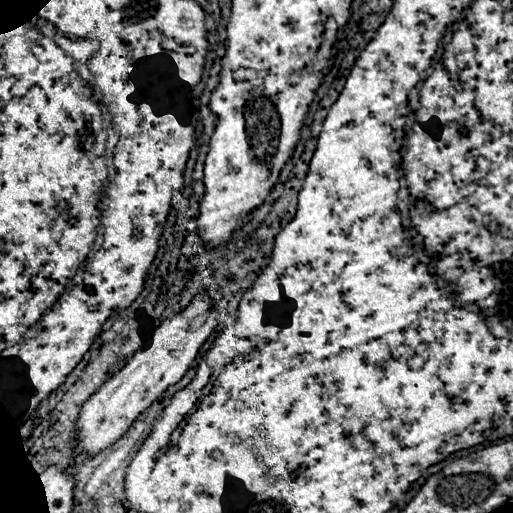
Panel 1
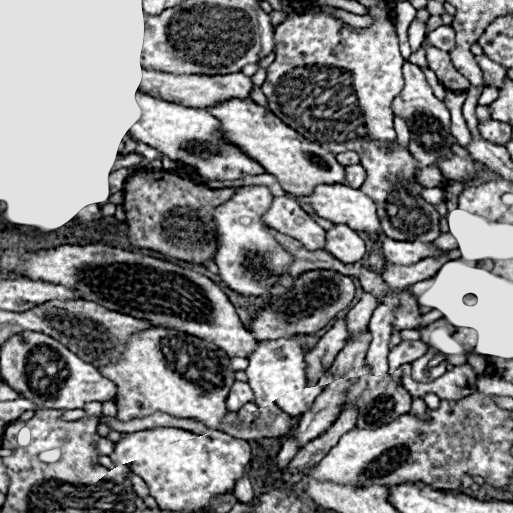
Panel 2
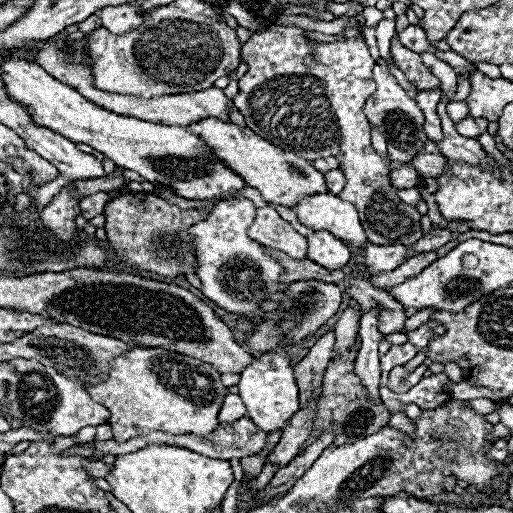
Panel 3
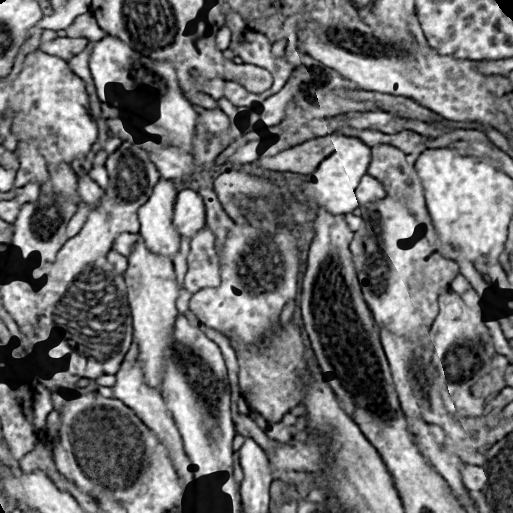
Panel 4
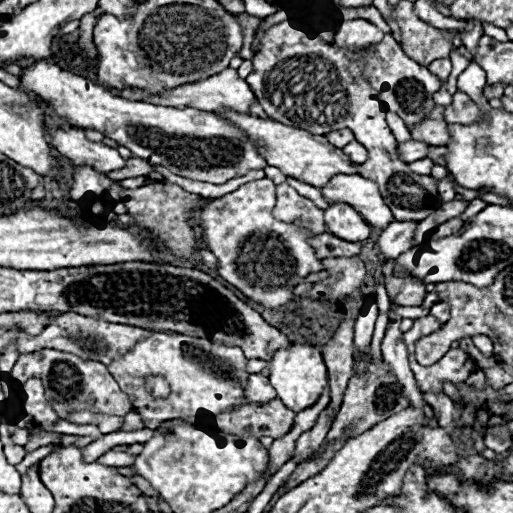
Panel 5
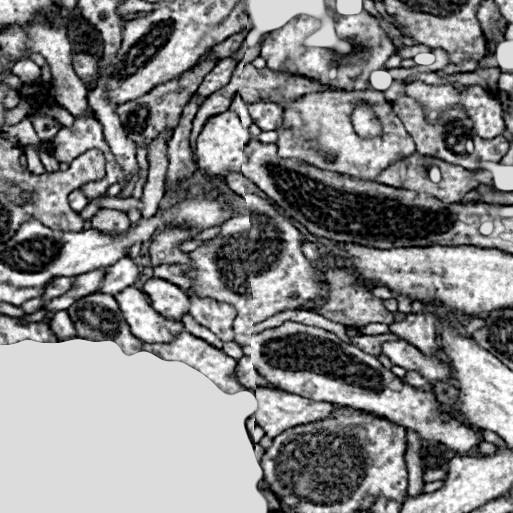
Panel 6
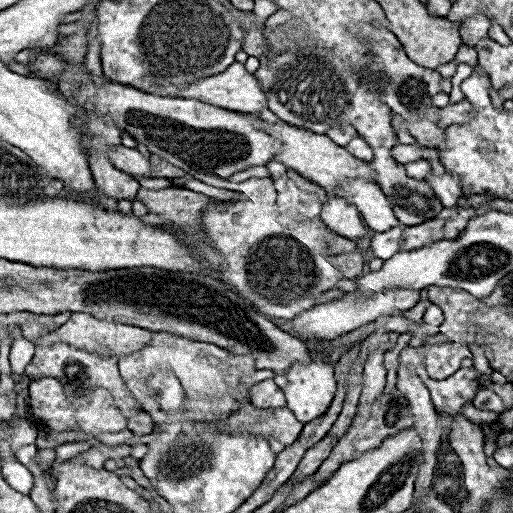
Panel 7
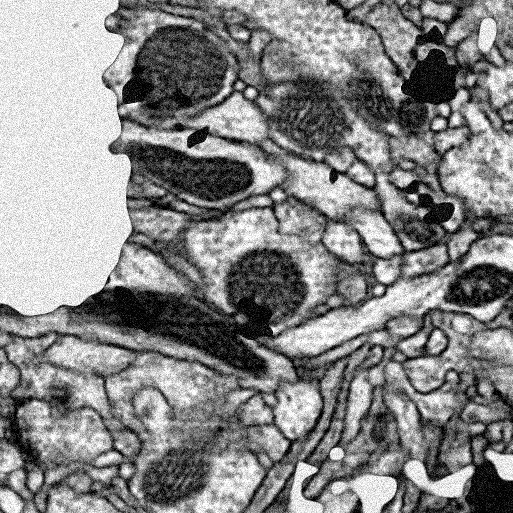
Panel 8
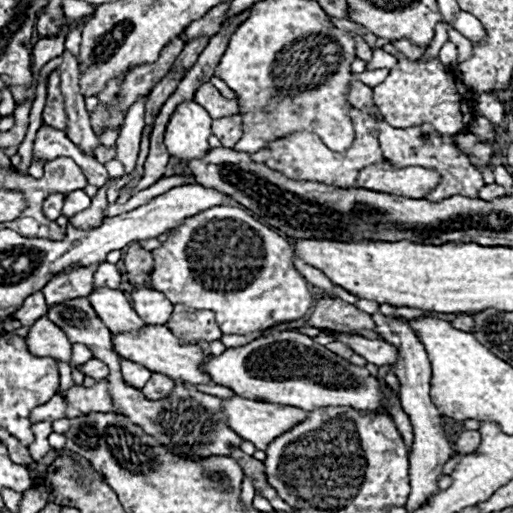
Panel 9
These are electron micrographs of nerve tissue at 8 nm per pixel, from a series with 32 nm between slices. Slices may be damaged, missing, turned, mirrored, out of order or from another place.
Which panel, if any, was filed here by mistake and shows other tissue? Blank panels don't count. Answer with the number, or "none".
1

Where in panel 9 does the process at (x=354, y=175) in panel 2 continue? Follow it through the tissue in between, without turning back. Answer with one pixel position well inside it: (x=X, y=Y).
(x=136, y=375)

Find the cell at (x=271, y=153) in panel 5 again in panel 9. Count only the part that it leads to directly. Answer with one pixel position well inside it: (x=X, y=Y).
(x=153, y=346)

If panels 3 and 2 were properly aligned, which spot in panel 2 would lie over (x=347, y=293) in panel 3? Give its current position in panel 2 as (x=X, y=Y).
(x=360, y=286)

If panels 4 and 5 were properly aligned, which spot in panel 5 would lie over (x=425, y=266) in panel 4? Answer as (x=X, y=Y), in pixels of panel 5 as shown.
(x=168, y=401)

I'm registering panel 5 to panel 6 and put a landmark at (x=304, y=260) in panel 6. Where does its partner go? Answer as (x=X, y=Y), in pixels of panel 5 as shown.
(x=209, y=245)

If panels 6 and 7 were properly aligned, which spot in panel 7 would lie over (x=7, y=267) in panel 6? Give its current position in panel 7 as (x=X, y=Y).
(x=503, y=247)

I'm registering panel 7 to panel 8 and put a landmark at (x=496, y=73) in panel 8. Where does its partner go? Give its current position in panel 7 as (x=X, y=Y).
(x=498, y=50)

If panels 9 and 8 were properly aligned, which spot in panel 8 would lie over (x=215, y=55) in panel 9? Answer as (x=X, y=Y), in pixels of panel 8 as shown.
(x=267, y=486)

